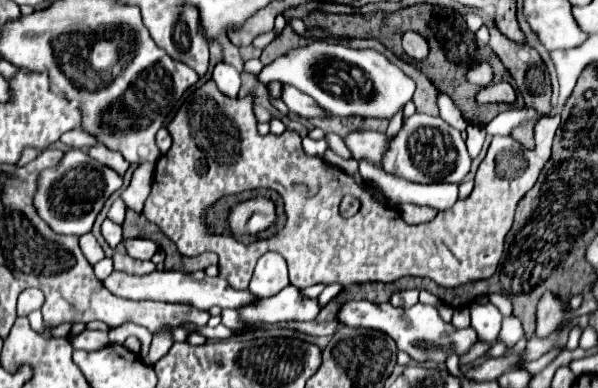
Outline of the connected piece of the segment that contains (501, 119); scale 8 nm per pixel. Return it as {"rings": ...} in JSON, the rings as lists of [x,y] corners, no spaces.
{"rings":[[[522,108],[522,110],[508,110],[508,112],[502,112],[502,114],[498,114],[488,126],[486,126],[486,132],[490,134],[490,136],[494,136],[494,134],[500,134],[500,132],[504,132],[504,134],[508,134],[514,126],[518,126],[518,124],[522,124],[524,120],[528,120],[528,118],[532,118],[534,116],[534,112],[532,110],[528,110],[528,108]]]}

